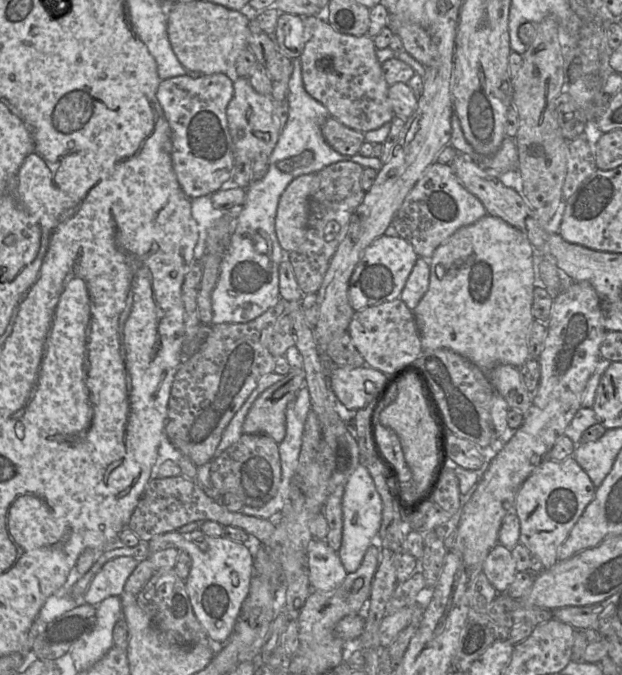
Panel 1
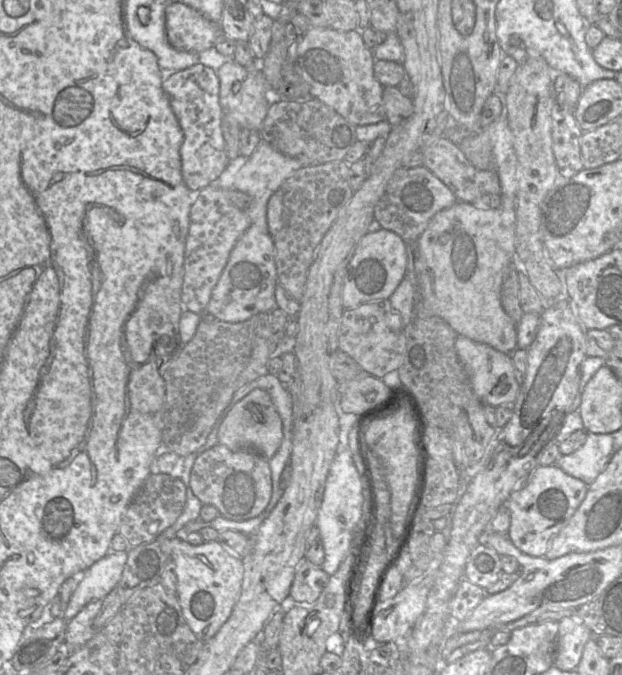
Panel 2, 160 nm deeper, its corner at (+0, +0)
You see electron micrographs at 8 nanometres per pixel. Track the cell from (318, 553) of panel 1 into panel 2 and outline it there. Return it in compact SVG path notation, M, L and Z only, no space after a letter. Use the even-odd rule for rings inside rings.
M303 557L296 568L290 596L299 604L314 604L329 578L330 575L321 566L316 566Z

